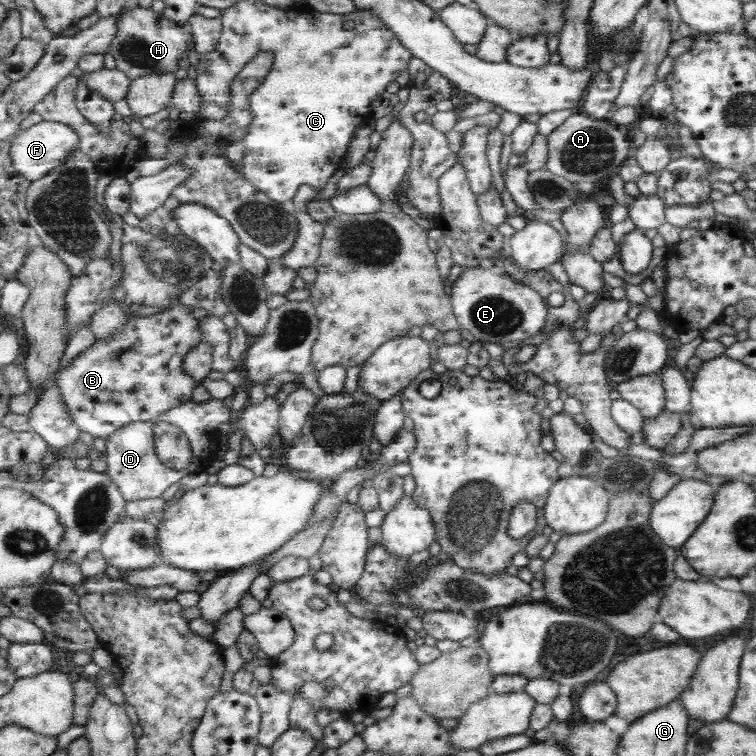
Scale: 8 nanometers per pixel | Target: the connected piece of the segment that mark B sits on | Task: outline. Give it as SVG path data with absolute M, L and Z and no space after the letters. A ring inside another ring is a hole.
M176 304L156 315L129 316L122 331L117 331L105 339L96 339L93 345L80 352L60 372L55 384L62 392L67 412L70 412L71 418L83 432L107 440L127 424L155 420L163 412L191 402L195 386L203 384L185 371L189 352L203 342L202 321L191 316L192 309L192 306Z

